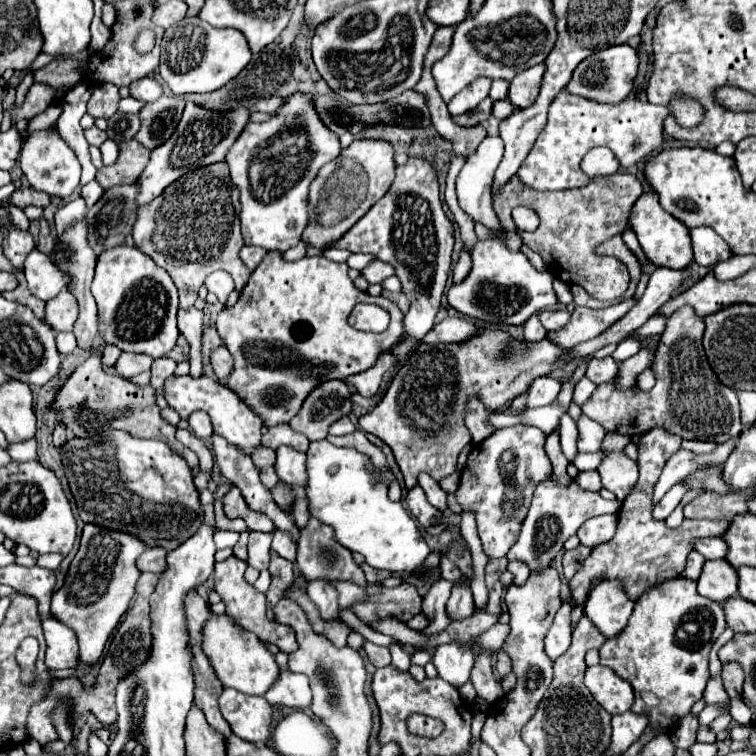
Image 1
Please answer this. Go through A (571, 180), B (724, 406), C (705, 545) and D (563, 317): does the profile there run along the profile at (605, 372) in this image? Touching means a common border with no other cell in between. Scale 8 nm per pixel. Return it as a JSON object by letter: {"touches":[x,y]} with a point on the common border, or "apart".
{"A":"apart","B":{"touches":[607,381]},"C":"apart","D":"apart"}

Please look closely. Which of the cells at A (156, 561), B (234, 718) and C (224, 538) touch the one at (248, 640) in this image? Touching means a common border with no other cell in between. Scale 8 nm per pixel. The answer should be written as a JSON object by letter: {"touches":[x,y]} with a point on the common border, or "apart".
{"A":"apart","B":{"touches":[242,692]},"C":"apart"}

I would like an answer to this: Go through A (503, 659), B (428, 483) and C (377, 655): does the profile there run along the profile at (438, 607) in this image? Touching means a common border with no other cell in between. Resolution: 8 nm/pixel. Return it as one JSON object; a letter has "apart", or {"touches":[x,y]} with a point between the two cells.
{"A":"apart","B":"apart","C":"apart"}

